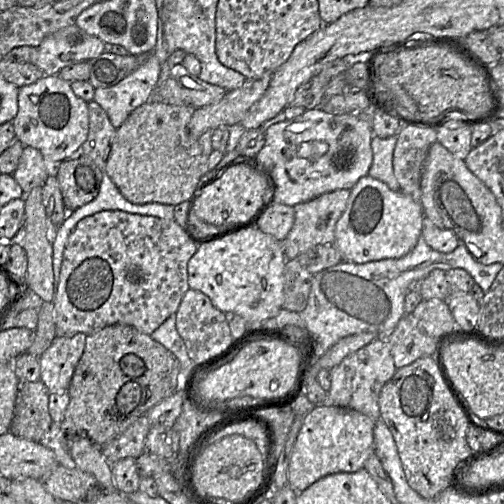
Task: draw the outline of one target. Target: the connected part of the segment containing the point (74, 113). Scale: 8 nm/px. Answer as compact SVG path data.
M58 75L43 76L37 82L21 87L18 112L12 121L16 140L41 152L48 163L48 176L55 175L57 166L80 153L88 135L88 103L77 97L71 83Z

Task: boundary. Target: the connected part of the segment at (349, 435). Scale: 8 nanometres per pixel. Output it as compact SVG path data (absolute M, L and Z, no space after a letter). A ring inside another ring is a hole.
M316 406L304 417L297 435L288 466L288 485L299 493L327 475L363 469L366 460L374 453L374 426L375 422L358 411L337 406Z

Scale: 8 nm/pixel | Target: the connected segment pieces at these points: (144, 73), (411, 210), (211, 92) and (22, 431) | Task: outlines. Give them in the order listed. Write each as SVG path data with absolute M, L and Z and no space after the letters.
M154 55L132 74L115 86L96 88L93 100L107 113L115 129L129 114L152 99L161 72L161 64Z
M365 175L350 190L346 208L336 223L334 245L343 260L355 264L401 258L416 246L422 235L423 218L419 202L402 191L393 191L384 182Z
M182 64L172 67L171 77L175 78L186 91L188 101L194 108L217 103L227 93L224 88L202 81L198 76L190 74Z
M40 380L21 383L9 432L16 437L40 442L53 424L49 395L49 390Z

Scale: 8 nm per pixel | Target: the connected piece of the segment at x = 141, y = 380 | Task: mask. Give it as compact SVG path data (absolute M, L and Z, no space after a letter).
M110 325L86 335L83 354L68 387L70 401L60 426L67 435L85 436L102 446L177 390L181 363L150 335L129 325Z

